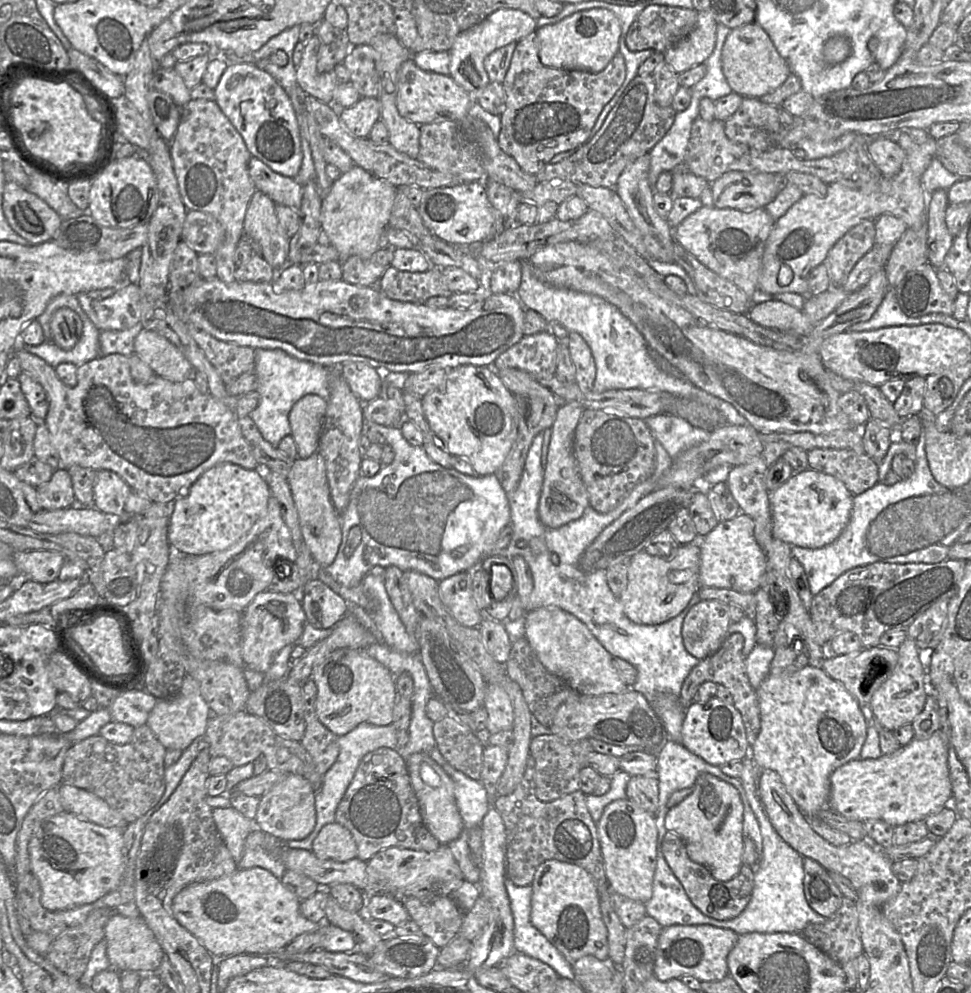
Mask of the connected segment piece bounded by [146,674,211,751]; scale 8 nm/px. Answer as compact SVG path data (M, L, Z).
M186 674L180 690L175 695L157 701L146 724L166 749L184 751L196 738L204 736L210 719L210 711L210 707L200 692L199 682Z

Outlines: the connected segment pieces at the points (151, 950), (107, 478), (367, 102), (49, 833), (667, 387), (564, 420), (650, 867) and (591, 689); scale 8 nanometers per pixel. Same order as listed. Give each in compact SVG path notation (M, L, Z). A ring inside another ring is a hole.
M114 911L105 926L104 941L111 967L116 971L156 972L165 957L164 950L142 916L131 918Z
M96 471L94 506L104 514L122 515L131 487L115 472Z
M377 97L361 98L343 109L340 119L348 131L360 138L368 138L373 125L381 118Z
M65 811L44 819L28 847L31 872L40 883L43 907L50 911L67 910L118 890L125 862L124 830L103 827Z
M522 260L521 284L517 298L525 309L539 313L549 324L560 323L569 332L579 333L591 349L596 365L593 390L642 389L666 392L673 396L693 399L717 410L724 424L743 426L747 420L729 403L694 386L685 378L662 371L651 356L650 348L635 325L621 311L597 295L557 288L539 280L528 260Z
M570 402L559 407L555 421L551 426L552 433L538 504L539 519L545 526L550 528L559 528L577 520L590 505L589 495L582 480L574 451L575 430L584 409L577 402Z
M628 798L608 804L597 823L604 871L611 891L645 904L652 896L656 869L657 828L655 815L638 807Z
M555 606L525 613L525 637L540 662L583 696L618 694L630 689L620 678L609 654L587 626L573 614Z

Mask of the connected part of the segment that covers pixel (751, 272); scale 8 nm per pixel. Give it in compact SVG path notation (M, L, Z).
M701 206L673 229L673 236L688 253L734 283L752 300L758 287L765 245L776 221L765 208L740 211Z

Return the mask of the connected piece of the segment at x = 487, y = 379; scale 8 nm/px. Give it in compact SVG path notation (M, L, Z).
M462 365L448 370L444 382L421 398L431 429L451 455L466 458L477 475L495 473L517 437L515 396L492 367Z

